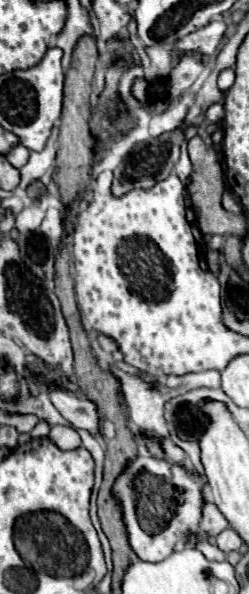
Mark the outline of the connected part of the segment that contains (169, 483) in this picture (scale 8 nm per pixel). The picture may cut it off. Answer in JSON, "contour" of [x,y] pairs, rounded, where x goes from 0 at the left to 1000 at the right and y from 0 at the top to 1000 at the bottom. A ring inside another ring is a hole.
{"contour":[[[538,771],[490,805],[458,815],[458,832],[490,845],[498,879],[522,902],[522,919],[578,946],[651,946],[699,919],[755,899],[795,892],[811,869],[811,818],[795,805],[755,801],[747,788],[627,771]],[[715,855],[715,882],[675,882]]]}

